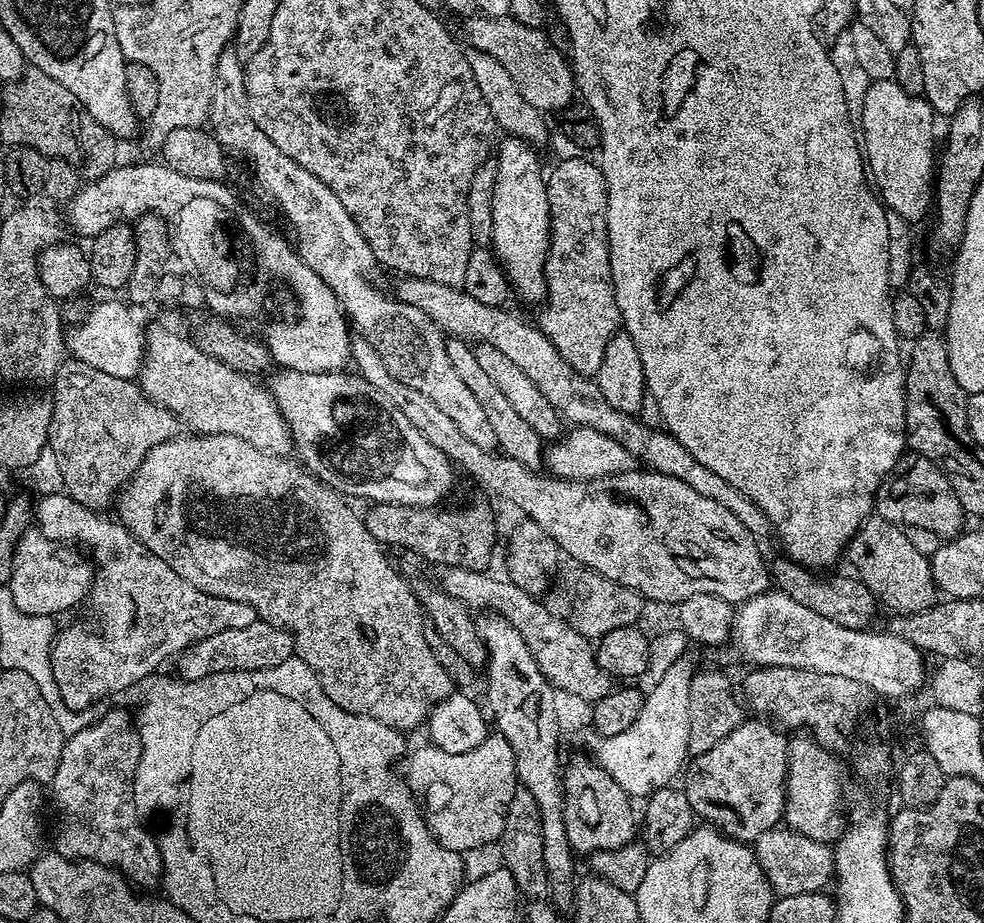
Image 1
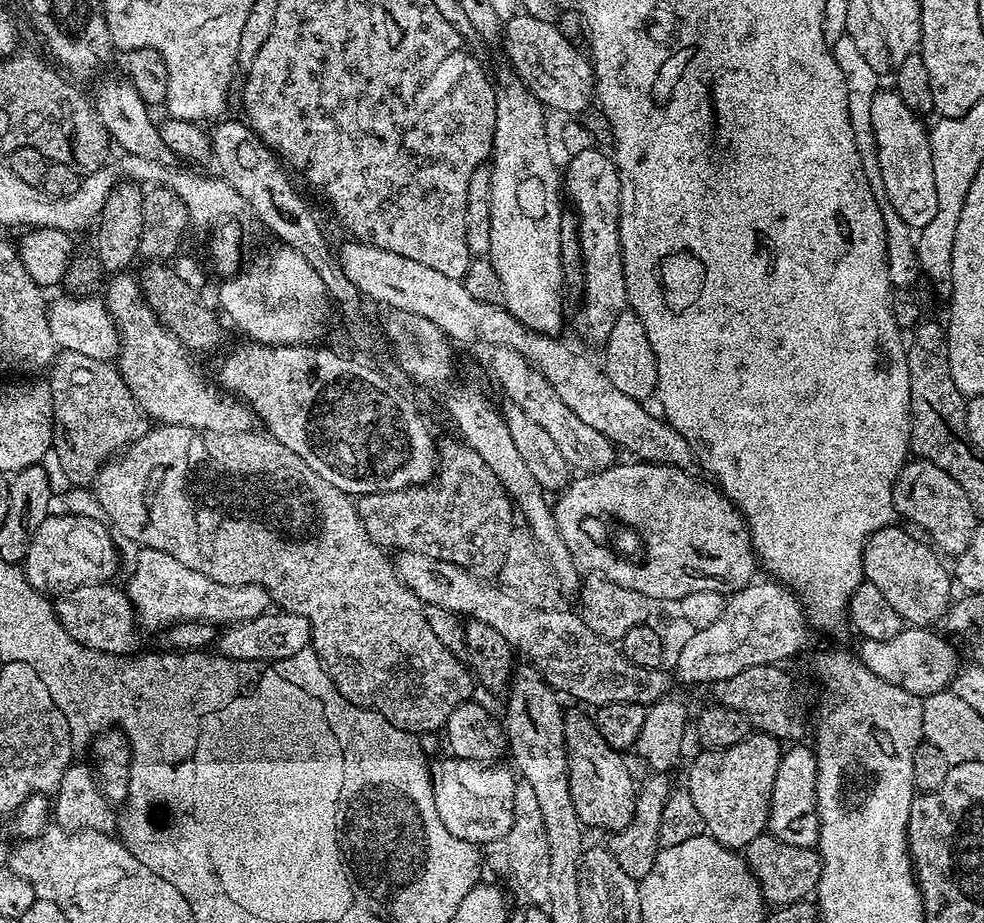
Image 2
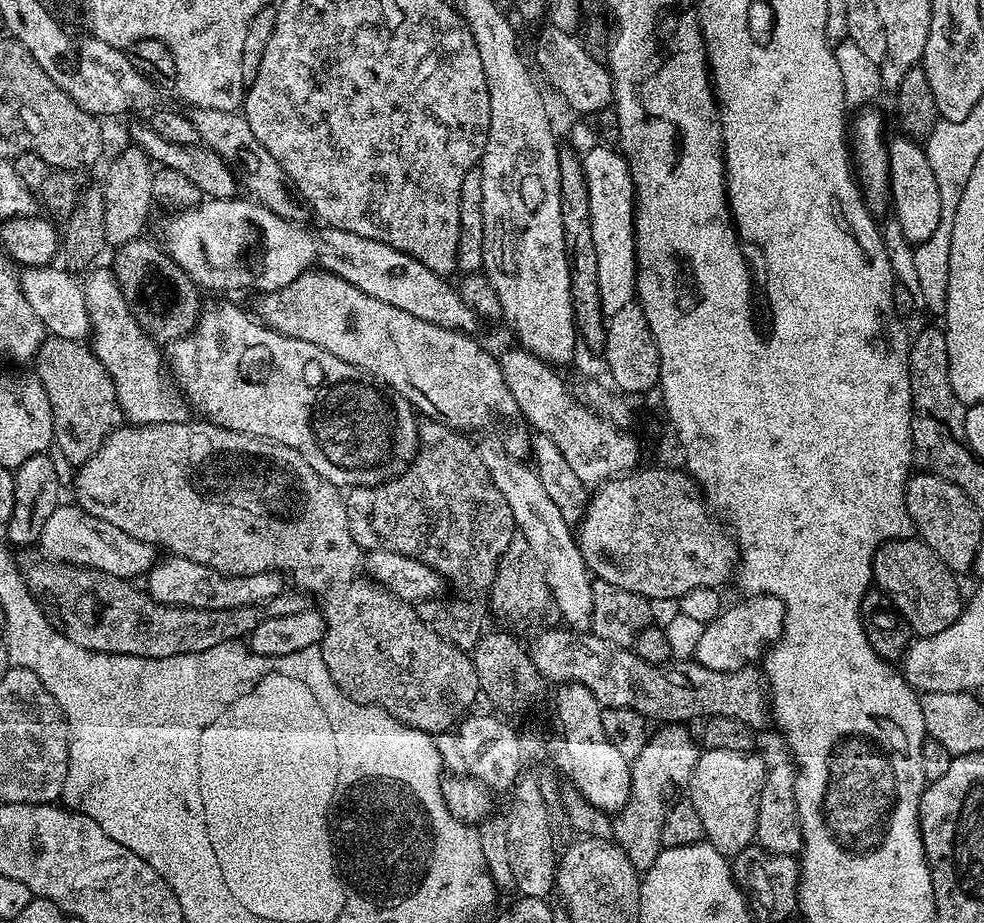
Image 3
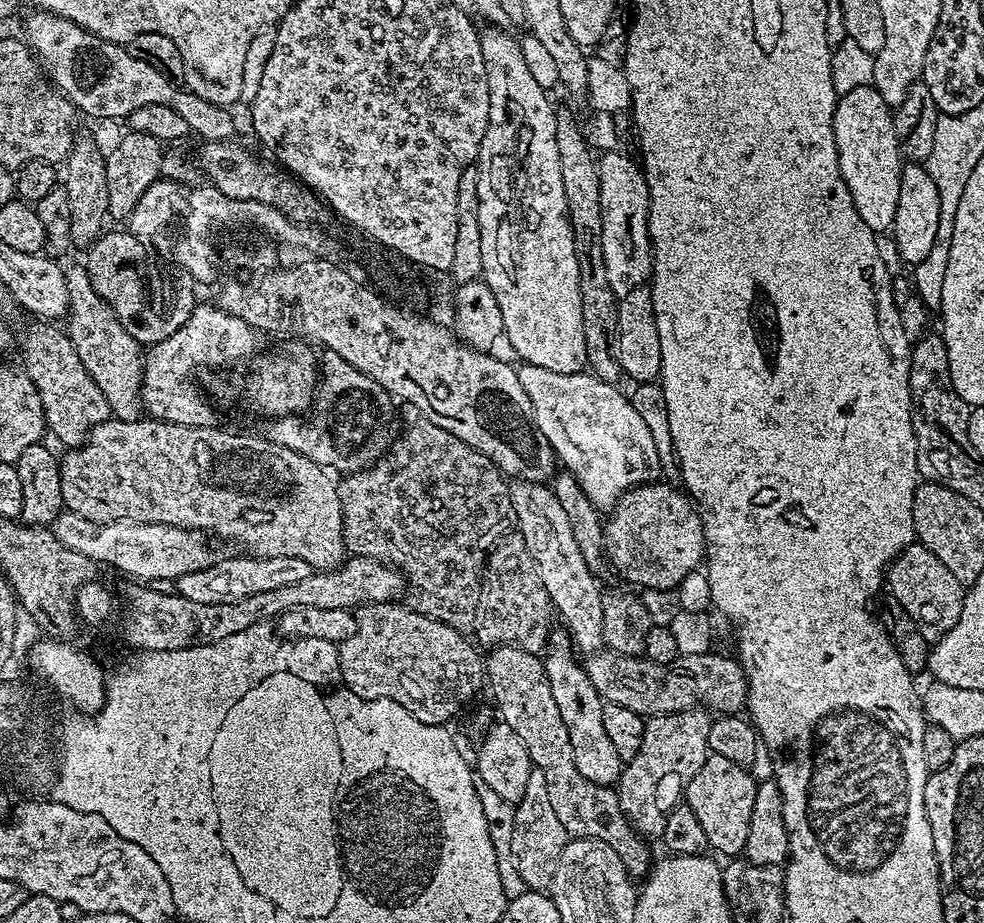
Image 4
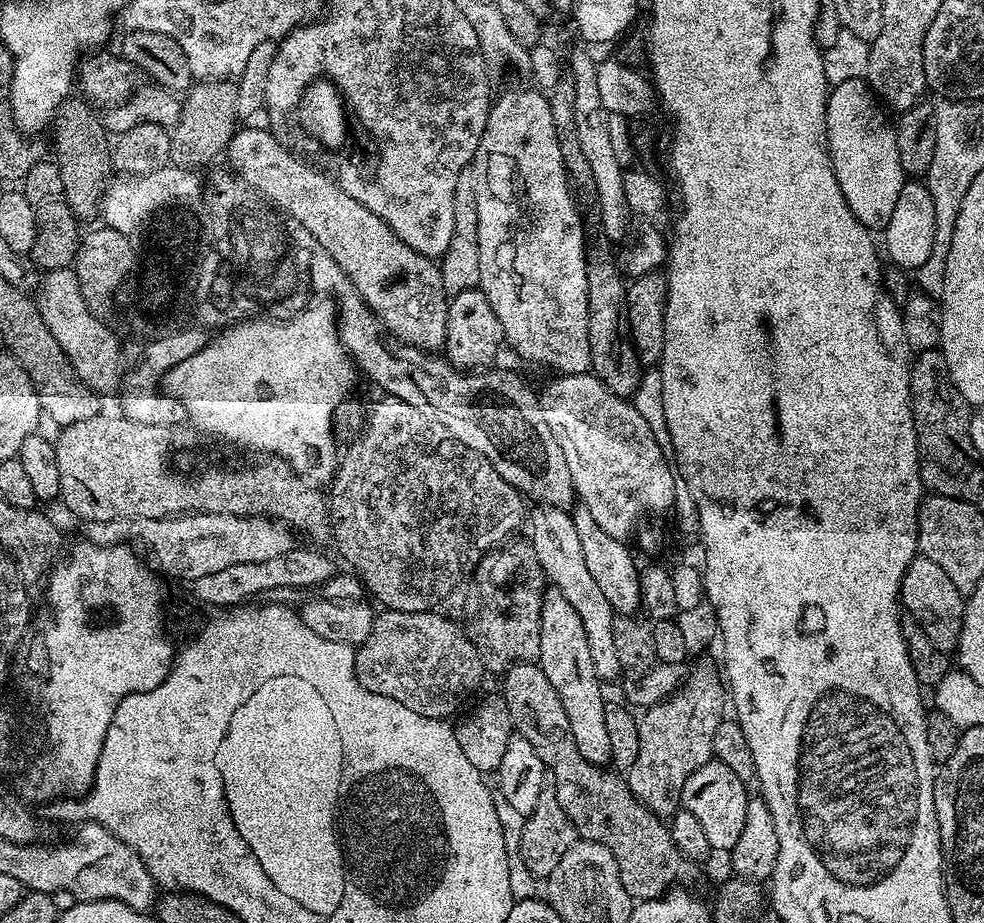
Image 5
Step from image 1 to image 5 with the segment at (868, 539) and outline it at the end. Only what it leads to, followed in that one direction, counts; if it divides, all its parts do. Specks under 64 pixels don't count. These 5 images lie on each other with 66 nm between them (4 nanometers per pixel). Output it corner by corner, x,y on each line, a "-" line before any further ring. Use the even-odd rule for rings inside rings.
917,555
904,575
900,600
905,611
917,619
936,649
947,654
955,651
960,641
966,600
954,586
954,582
944,573
942,566
936,565
925,556

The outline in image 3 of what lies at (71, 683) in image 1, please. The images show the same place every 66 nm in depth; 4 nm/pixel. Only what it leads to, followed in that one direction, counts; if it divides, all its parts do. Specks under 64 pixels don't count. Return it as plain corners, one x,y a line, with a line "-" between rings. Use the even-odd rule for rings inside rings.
181,556
161,559
153,564
152,571
147,573
146,591
159,604
173,604
184,608
205,608
206,610
226,610
238,606
262,604
285,591
286,580
279,572
263,572
249,576
226,576
210,566
190,562

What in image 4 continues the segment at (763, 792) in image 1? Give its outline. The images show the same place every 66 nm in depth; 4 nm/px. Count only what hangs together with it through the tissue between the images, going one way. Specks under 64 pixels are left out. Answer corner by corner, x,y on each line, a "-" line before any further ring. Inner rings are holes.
709,755
702,768
690,779
686,791
686,802
706,833
709,849
713,853
721,852
724,858
739,857
750,835
750,814
754,814
758,780
748,772
751,771
745,765
730,762
730,758

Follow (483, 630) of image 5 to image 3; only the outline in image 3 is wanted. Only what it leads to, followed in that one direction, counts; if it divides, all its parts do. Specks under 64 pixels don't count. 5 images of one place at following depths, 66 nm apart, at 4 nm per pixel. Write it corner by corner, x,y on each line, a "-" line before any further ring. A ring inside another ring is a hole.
518,534
513,535
510,546
498,562
490,589
491,596
492,608
496,611
497,618
505,620
508,624
517,624
520,628
532,628
531,630
543,630
557,623
558,613
550,586
540,570
540,565
532,556
532,551
528,549
526,538

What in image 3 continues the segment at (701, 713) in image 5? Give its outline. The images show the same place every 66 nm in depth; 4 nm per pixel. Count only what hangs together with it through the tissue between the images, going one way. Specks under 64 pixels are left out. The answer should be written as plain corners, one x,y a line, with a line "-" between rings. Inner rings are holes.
682,724
665,725
660,732
656,731
649,737
646,746
642,748
638,758
631,761
631,794
627,799
626,806
613,819
613,839
620,849
626,854
630,863
638,872
645,872
654,864
657,854
663,848
662,827
666,822
666,814
673,802
677,799
678,788
687,787
688,781
692,779
694,766
700,753
699,745
695,744
691,734

